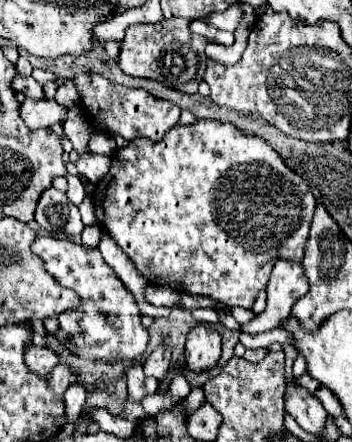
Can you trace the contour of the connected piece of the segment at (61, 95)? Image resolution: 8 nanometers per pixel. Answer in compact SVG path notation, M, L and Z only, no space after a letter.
M69 80L65 84L57 88L57 93L55 93L55 101L63 107L73 107L73 105L79 105L79 93L77 89L73 87L75 83Z

